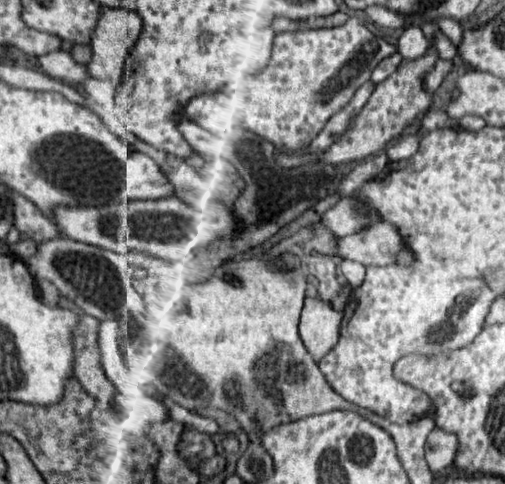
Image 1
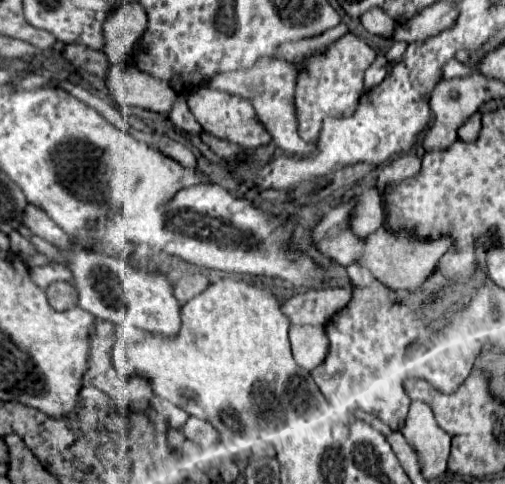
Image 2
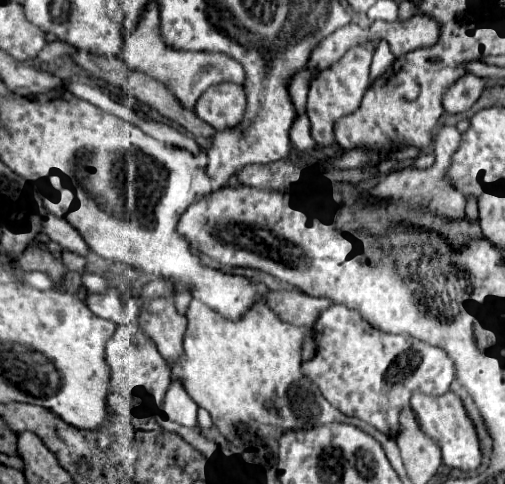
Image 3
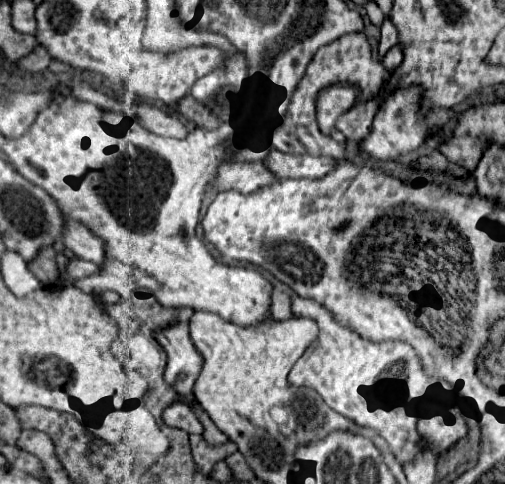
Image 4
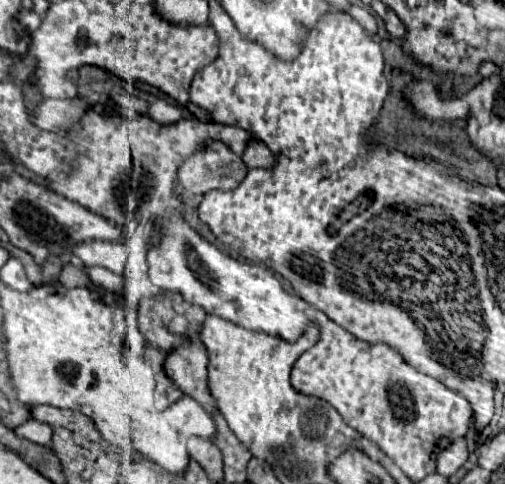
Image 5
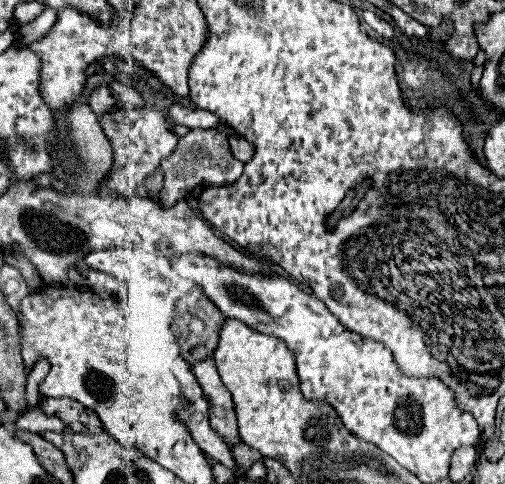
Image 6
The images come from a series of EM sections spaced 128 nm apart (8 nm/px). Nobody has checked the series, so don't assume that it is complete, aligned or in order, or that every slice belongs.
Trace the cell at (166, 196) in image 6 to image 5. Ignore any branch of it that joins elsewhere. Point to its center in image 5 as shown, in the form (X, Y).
(214, 168)

